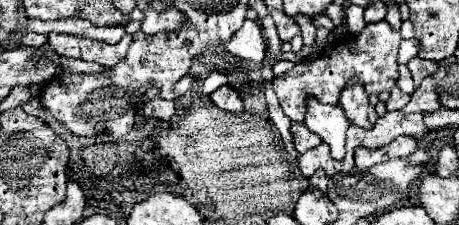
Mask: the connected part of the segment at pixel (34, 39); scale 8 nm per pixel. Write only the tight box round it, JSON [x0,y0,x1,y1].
[21,32,47,48]

